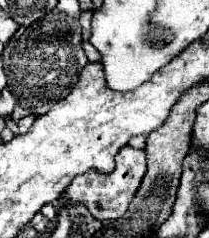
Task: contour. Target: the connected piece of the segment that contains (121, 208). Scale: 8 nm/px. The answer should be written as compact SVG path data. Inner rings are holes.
M126 145L126 147L122 147L122 151L118 151L116 169L110 175L86 173L86 175L76 177L74 183L70 183L70 187L66 189L66 199L62 203L56 203L56 209L68 207L68 205L84 205L90 211L90 215L94 215L94 219L98 219L98 221L118 219L128 211L130 199L134 199L134 195L142 183L144 173L146 173L144 151Z

